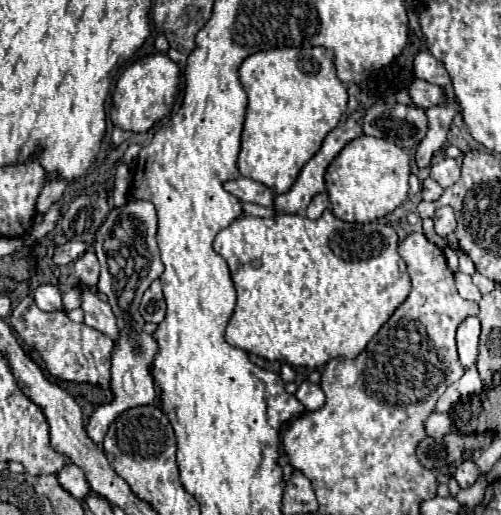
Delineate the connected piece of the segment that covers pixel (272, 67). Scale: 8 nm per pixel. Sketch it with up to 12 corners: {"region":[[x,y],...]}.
{"region":[[332,52],[242,62],[238,170],[284,194],[346,110]]}

